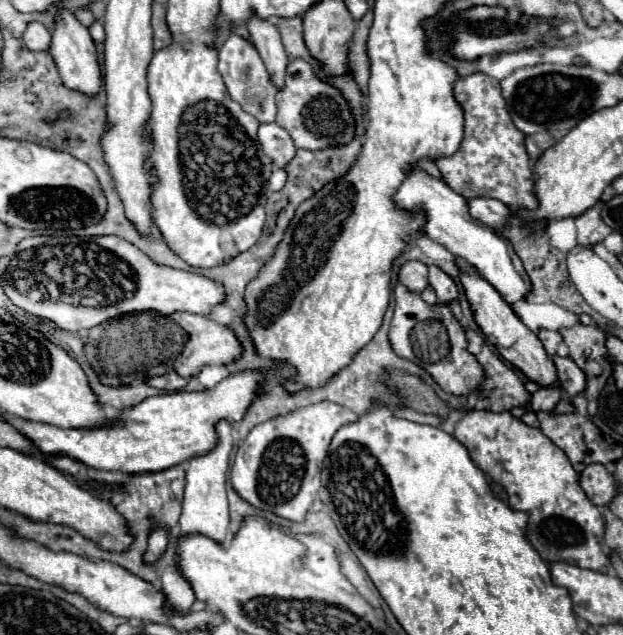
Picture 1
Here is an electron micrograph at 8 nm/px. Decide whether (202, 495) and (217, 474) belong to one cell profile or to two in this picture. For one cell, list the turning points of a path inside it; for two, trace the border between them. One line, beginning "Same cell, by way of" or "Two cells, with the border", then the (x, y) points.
Same cell, by way of (200, 480)

